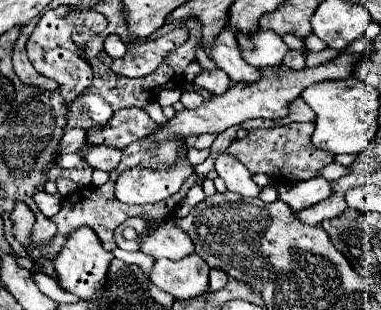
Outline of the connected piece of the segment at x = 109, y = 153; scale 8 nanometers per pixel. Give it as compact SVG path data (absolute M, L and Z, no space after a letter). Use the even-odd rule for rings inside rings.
M82 144L80 152L84 152L88 164L92 168L100 168L100 170L114 170L114 166L118 166L120 158L122 158L122 150L112 148L112 146L96 146L96 144Z

